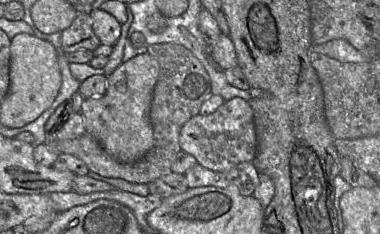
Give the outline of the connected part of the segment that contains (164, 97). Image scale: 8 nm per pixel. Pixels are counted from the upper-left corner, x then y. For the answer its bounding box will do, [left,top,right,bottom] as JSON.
[45,43,211,184]

